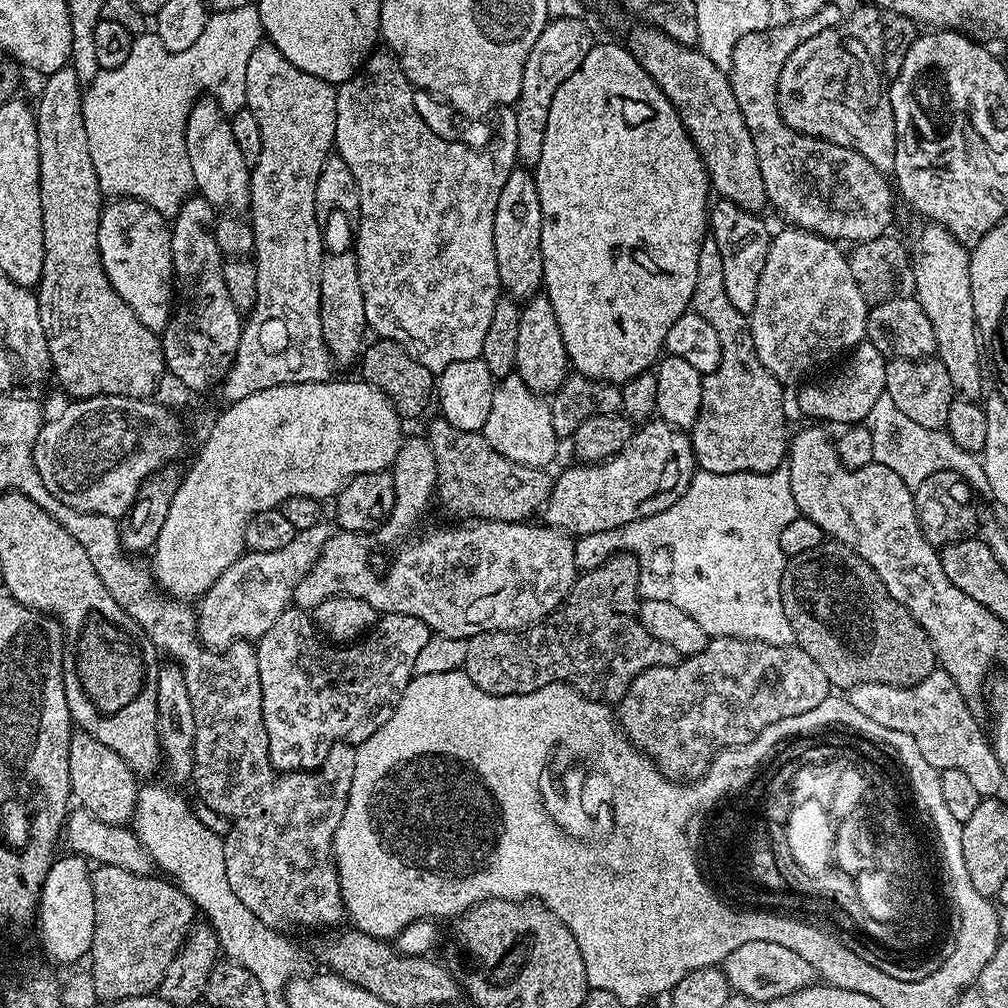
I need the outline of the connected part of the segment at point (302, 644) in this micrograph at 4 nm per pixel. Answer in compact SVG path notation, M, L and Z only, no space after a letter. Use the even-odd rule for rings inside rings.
M295 606L288 607L278 618L278 622L274 622L274 626L270 626L270 630L266 630L266 634L261 636L255 645L256 657L258 658L258 674L260 675L260 686L262 688L262 718L266 722L266 738L268 739L268 749L270 750L270 762L276 767L277 772L314 772L324 765L326 754L336 744L343 742L359 746L363 740L374 735L392 717L392 710L399 702L400 695L404 693L406 686L412 681L414 661L418 659L422 646L426 646L429 635L430 629L426 626L426 622L422 622L410 614L389 612L381 615L363 638L341 646L339 643L329 642L317 631L309 613L305 609Z

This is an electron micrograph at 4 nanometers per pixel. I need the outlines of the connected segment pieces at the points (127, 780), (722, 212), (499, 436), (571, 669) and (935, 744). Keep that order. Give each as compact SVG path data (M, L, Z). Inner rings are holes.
M78 730L70 742L70 780L73 799L96 819L110 825L125 825L136 812L138 778L114 750L98 742L88 732Z
M717 199L710 208L710 236L716 239L715 255L722 258L723 285L734 310L741 314L749 314L754 310L755 299L758 298L758 278L766 263L770 233L755 212L747 212L734 202Z
M515 374L501 376L495 381L490 414L486 417L482 434L489 446L498 454L502 454L502 458L510 458L510 462L518 462L522 466L547 469L548 463L556 456L558 437L554 434L554 426L550 423L550 403L541 393L532 392L530 386L526 386L526 382L522 382L522 378Z
M622 552L609 556L608 560L602 566L597 568L589 568L583 574L577 575L576 580L572 583L572 588L568 591L568 596L561 604L554 609L550 615L539 620L537 624L529 624L523 630L514 632L483 632L477 636L470 636L467 639L466 646L466 662L462 671L470 678L470 682L474 682L474 686L478 686L483 692L488 692L491 696L521 696L527 692L536 692L542 686L547 684L568 684L575 688L582 696L587 696L589 700L599 700L600 703L609 706L619 705L621 698L626 694L626 690L630 686L632 679L638 674L642 674L651 668L661 668L662 666L674 666L680 663L682 657L678 654L678 650L674 650L674 646L666 646L666 642L658 642L658 638L654 638L650 634L646 634L646 630L640 625L640 617L638 615L638 597L640 596L640 567L636 561L635 555L630 552Z
M942 670L930 673L913 688L895 688L889 684L859 684L847 689L850 706L879 726L910 734L930 766L958 770L978 790L981 798L996 798L1006 773L992 750L989 737L968 709L969 701L958 690L954 678Z

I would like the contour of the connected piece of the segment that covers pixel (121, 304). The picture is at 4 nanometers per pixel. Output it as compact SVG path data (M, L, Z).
M65 66L54 70L54 74L43 77L42 83L44 85L40 88L40 97L37 98L36 104L34 103L34 111L36 113L36 133L38 134L38 158L40 159L40 201L42 202L42 230L44 231L44 261L42 262L41 278L38 283L38 295L40 298L40 313L42 314L42 330L46 330L46 346L48 347L48 353L50 354L50 362L52 363L51 371L56 372L56 380L69 392L69 397L83 398L86 396L128 396L131 400L144 400L156 387L160 384L160 379L166 376L166 365L164 362L164 346L161 337L155 332L151 332L146 326L142 326L142 322L138 322L138 318L130 306L123 300L123 298L117 294L113 288L108 285L108 279L104 273L104 267L100 261L100 251L98 250L98 226L100 225L100 213L102 211L102 185L98 182L98 174L94 170L94 162L90 158L88 153L88 139L86 138L86 130L84 129L84 106L82 103L82 82L77 79L76 71L71 66Z

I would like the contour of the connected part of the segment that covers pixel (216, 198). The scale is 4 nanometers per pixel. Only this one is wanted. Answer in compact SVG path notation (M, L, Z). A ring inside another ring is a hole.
M200 98L192 105L186 124L186 150L187 158L190 161L193 185L199 195L204 196L206 202L210 202L213 208L217 210L229 208L227 210L229 213L243 213L243 208L245 211L250 205L252 174L246 158L242 158L242 150L238 150L238 146L234 142L234 130L232 129L231 119L220 111L215 100Z

